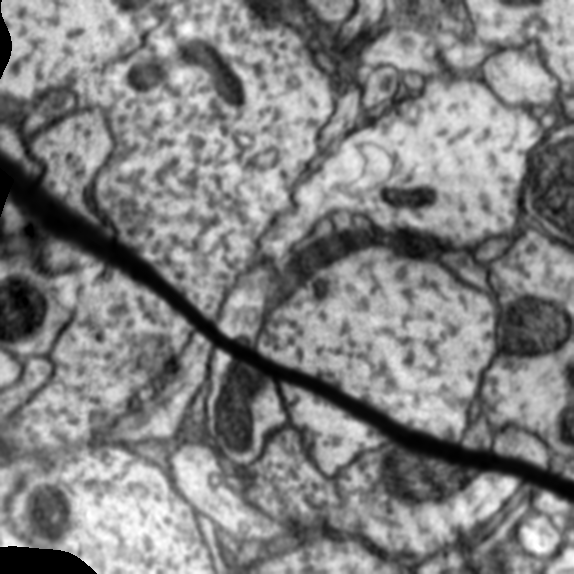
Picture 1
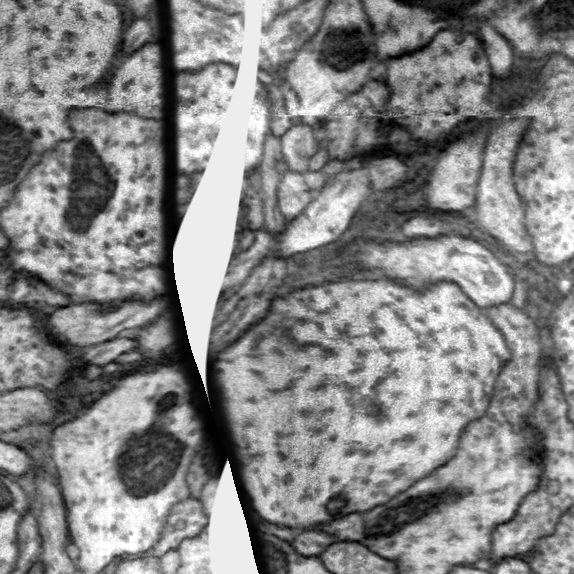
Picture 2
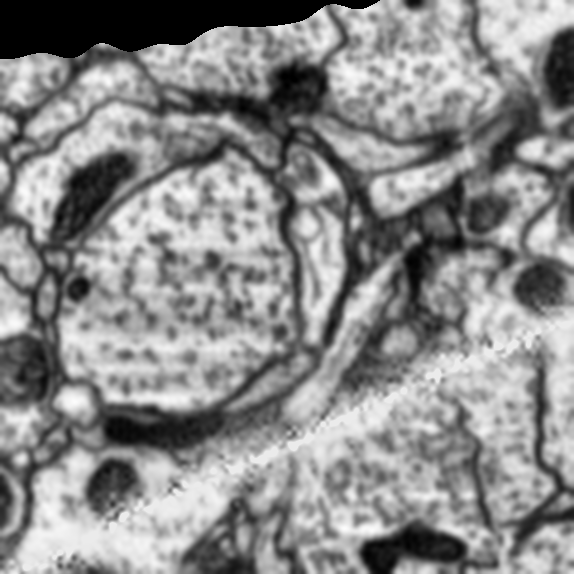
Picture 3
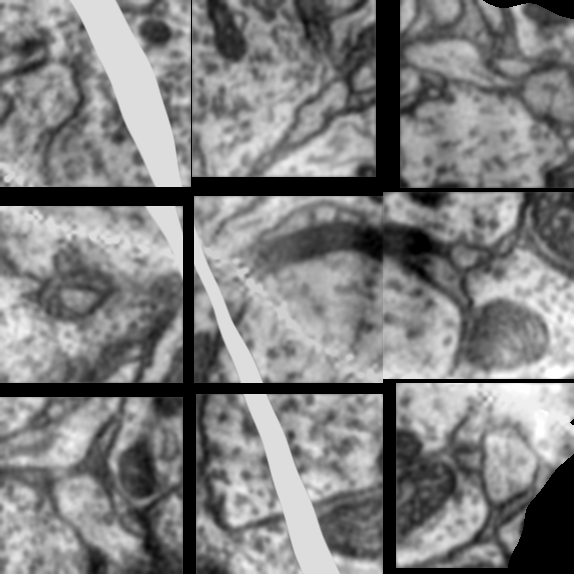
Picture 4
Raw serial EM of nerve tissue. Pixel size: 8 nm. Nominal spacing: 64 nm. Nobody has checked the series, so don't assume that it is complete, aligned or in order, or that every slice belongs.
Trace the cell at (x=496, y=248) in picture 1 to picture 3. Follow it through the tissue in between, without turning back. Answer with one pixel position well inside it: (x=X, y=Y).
(x=93, y=437)

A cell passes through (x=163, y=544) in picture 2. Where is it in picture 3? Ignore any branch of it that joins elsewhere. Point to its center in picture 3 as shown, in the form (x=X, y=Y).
(x=57, y=437)

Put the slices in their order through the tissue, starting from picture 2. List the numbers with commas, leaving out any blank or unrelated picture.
2, 3, 4, 1

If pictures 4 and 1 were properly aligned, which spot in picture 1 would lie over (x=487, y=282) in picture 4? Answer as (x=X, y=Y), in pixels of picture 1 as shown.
(x=507, y=271)

